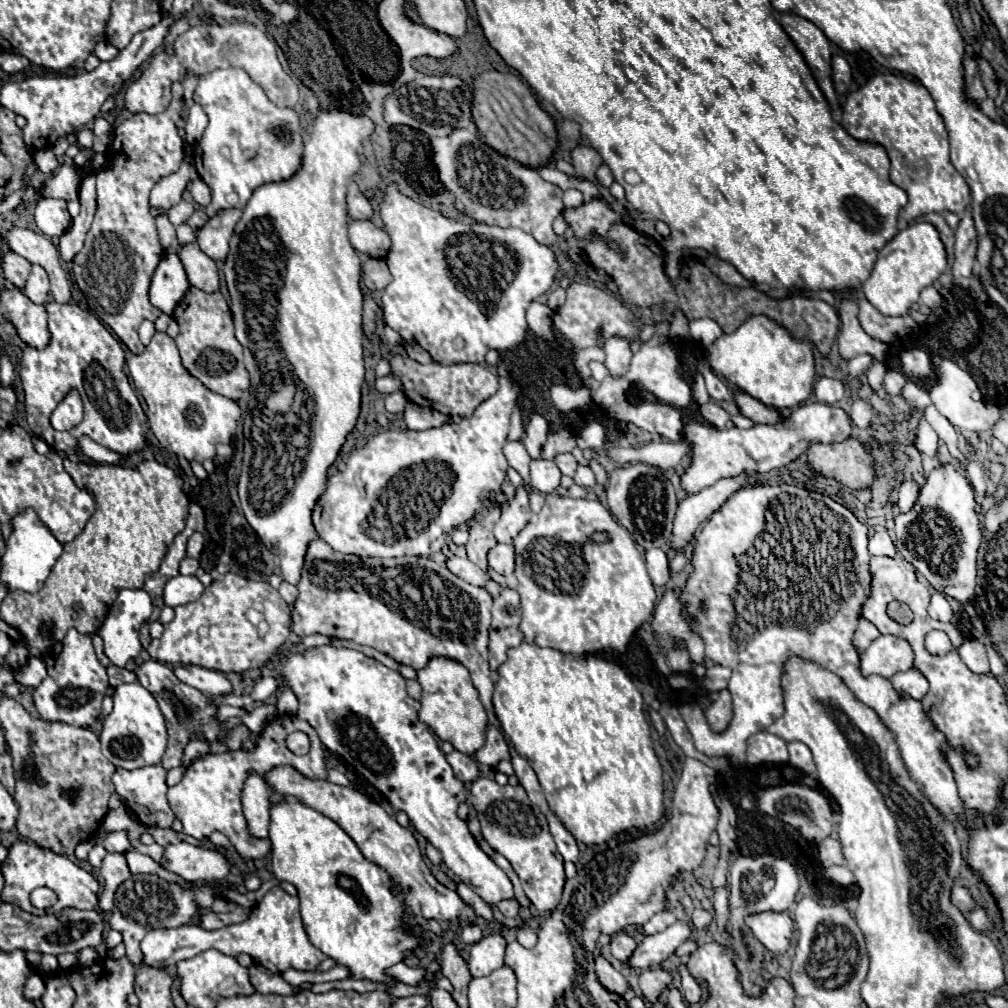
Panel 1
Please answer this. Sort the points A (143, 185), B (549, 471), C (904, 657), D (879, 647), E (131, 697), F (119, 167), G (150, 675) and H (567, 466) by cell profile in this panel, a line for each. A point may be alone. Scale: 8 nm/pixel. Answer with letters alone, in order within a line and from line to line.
A F
B
C D
E
G
H

